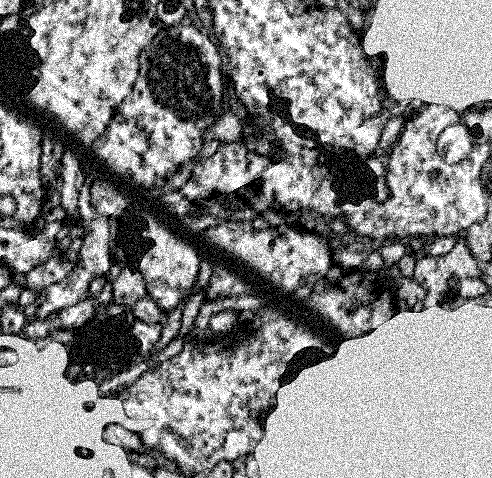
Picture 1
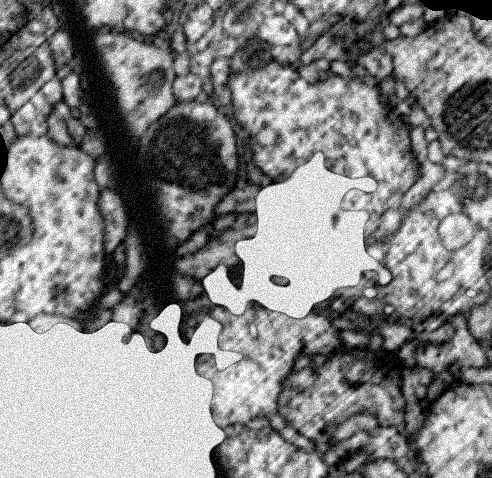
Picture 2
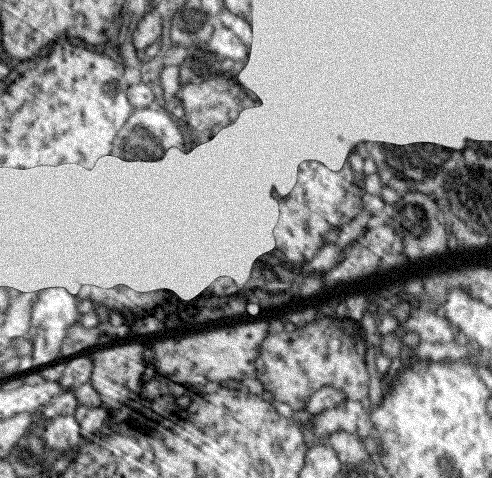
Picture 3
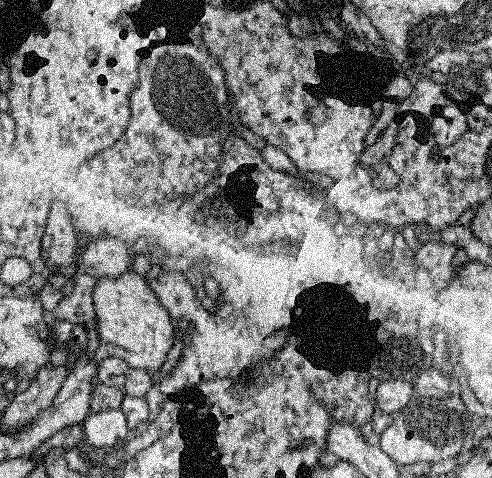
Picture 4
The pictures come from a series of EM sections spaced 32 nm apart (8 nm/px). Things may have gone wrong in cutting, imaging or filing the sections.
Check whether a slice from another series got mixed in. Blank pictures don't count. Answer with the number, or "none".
none

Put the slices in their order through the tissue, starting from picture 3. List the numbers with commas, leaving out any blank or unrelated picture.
3, 2, 1, 4

